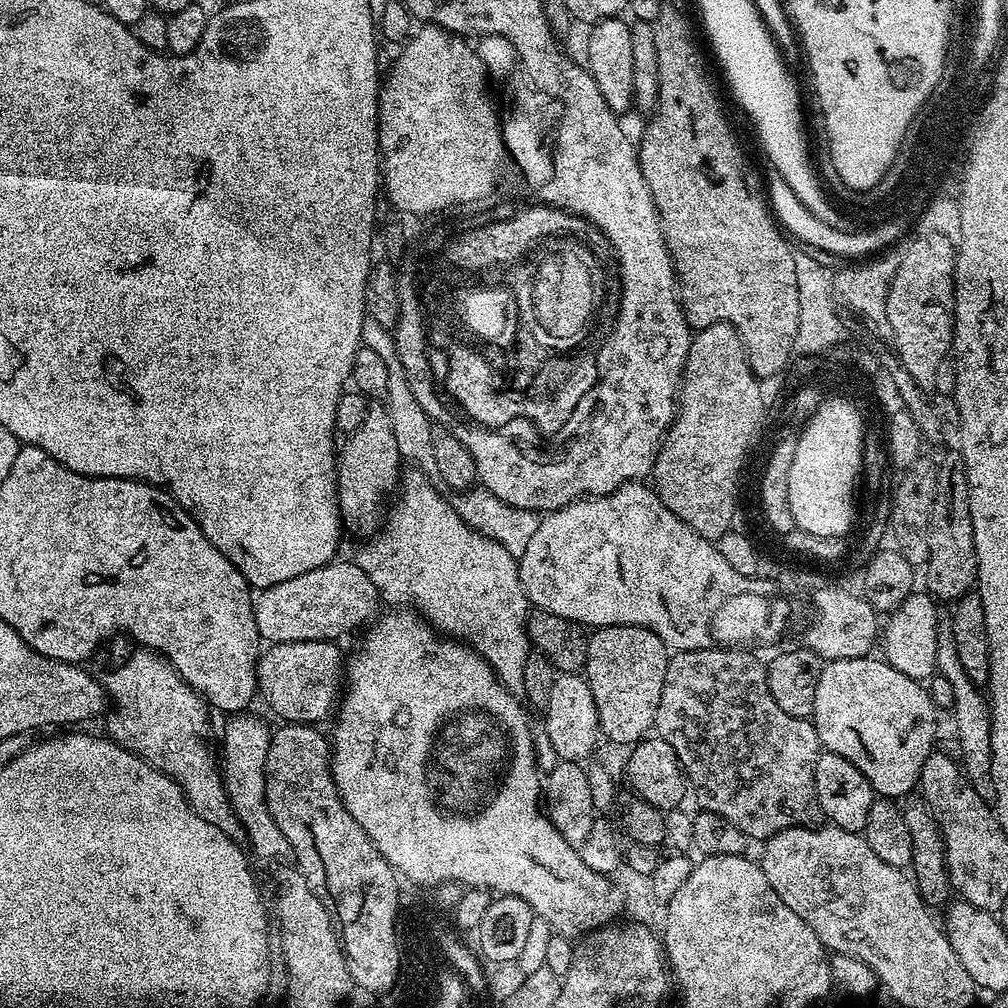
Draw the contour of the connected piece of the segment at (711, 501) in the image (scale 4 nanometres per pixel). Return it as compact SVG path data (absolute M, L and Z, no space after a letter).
M715 324L699 329L693 335L690 354L686 358L684 375L678 389L678 403L672 425L664 434L664 442L650 473L650 484L656 497L690 530L702 538L716 542L732 527L738 504L733 499L736 488L736 470L739 467L741 447L747 443L751 427L760 417L760 397L750 374L752 367L745 359L744 343L729 324Z

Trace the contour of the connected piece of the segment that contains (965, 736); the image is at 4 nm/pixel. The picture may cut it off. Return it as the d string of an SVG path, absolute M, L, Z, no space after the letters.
M937 611L938 638L936 639L936 672L954 686L954 702L952 703L951 715L956 715L956 736L960 739L960 752L964 755L962 767L968 780L974 786L979 796L991 797L994 793L994 782L990 774L990 730L992 718L990 704L985 693L970 678L966 678L966 670L962 670L962 661L958 659L958 649L954 647L954 634L952 633L952 618L947 611Z

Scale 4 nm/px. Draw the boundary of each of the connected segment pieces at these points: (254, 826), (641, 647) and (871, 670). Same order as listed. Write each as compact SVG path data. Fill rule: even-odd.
M236 714L224 728L224 756L222 752L222 779L224 789L234 806L234 814L244 827L246 844L260 860L288 862L292 860L292 847L286 842L286 834L278 830L266 802L266 754L270 750L272 732L256 716Z
M615 624L614 626L606 626L605 628L595 629L588 636L588 649L586 650L586 660L582 669L582 675L590 686L590 694L594 694L594 706L598 710L598 722L600 723L600 731L605 741L620 742L627 746L639 744L653 731L656 723L656 715L658 714L658 706L662 702L662 686L666 682L666 666L670 659L670 649L667 644L662 642L662 638L658 638L658 634L654 634L648 628L639 628L633 624Z
M871 655L863 656L862 658L846 658L845 660L830 660L827 661L820 669L820 677L818 678L818 690L814 690L814 710L810 717L813 724L816 725L816 733L820 739L821 745L827 751L838 754L842 758L846 758L846 762L850 762L854 766L858 766L858 770L862 770L862 774L870 782L873 793L880 798L904 798L909 795L908 792L917 787L920 782L920 771L922 770L922 762L926 762L926 758L934 751L932 744L936 740L936 715L938 709L932 703L927 687L921 681L910 678L906 674L902 674L902 670L894 670L894 666L890 666L887 660L877 658L872 660Z

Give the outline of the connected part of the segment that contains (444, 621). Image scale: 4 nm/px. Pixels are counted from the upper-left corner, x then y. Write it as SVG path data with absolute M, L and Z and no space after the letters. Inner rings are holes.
M408 470L403 473L395 493L392 509L387 509L375 534L363 541L354 563L374 582L380 599L388 606L411 606L418 610L437 632L469 648L484 659L494 674L506 686L515 700L526 701L524 666L530 651L527 622L530 613L528 595L520 581L520 565L517 557L489 536L474 530L452 508L447 499L440 497L441 489L423 472Z

